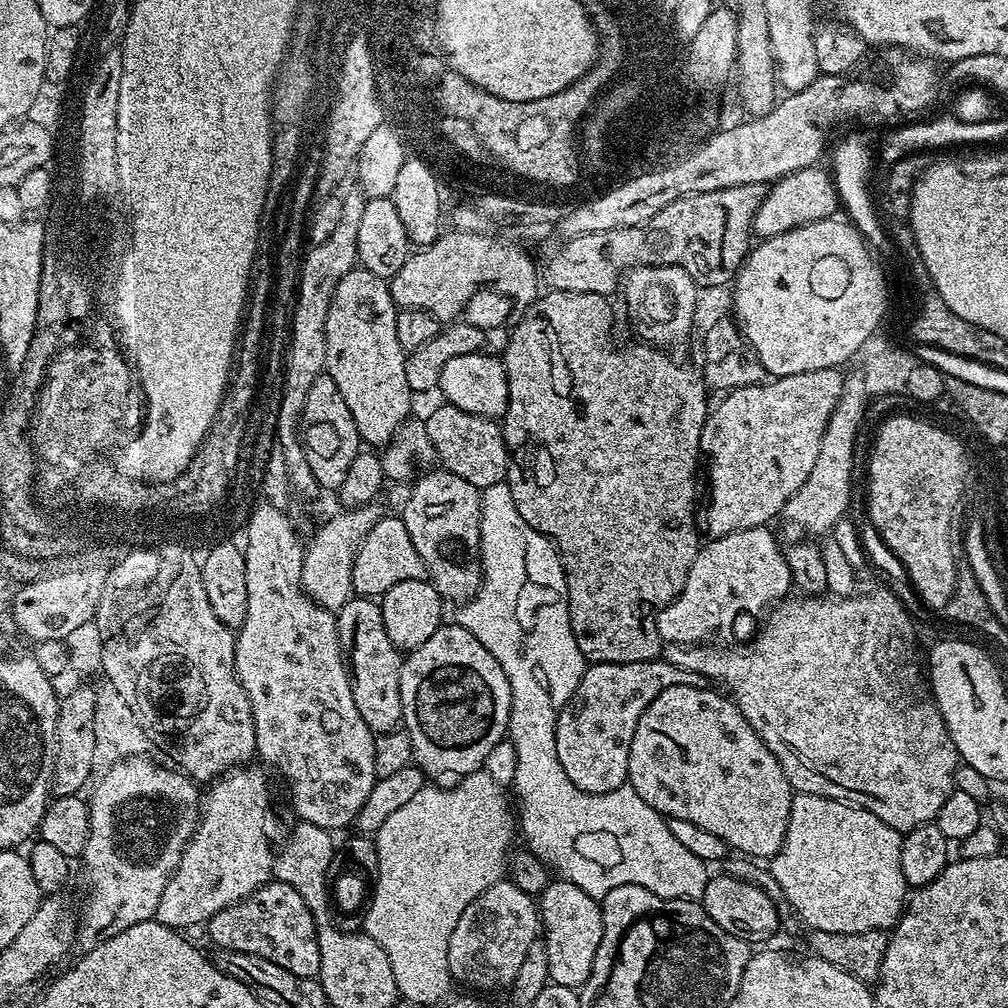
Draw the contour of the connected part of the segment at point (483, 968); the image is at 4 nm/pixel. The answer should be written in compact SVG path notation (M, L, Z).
M500 880L466 906L450 934L447 962L453 981L478 992L494 990L497 986L509 987L539 934L539 907L535 897L524 892L515 881Z

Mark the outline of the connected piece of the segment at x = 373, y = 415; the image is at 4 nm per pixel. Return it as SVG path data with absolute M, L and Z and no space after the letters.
M357 266L338 282L330 314L326 314L326 375L334 378L338 394L350 406L361 441L368 446L392 443L392 435L413 415L414 393L406 382L406 353L398 342L397 311L389 281Z

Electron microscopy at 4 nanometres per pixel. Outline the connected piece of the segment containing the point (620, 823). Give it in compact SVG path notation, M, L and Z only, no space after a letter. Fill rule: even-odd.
M507 482L485 488L480 494L480 570L482 573L480 589L477 590L476 595L471 600L461 607L464 609L461 610L460 616L458 616L458 622L466 630L470 630L470 634L474 634L474 638L478 638L478 642L482 642L482 646L486 646L486 650L490 650L490 654L494 654L494 658L498 658L498 662L510 682L512 705L510 706L510 718L508 719L506 736L512 742L517 755L517 766L515 767L514 778L510 788L514 793L515 807L518 809L518 828L519 831L520 828L524 831L524 836L528 839L529 845L527 844L527 847L535 855L539 856L559 879L574 882L574 886L586 890L586 894L597 898L610 894L610 890L614 890L614 886L626 886L627 884L642 886L667 900L696 900L703 897L710 879L709 865L695 857L694 854L682 846L682 843L678 842L677 838L674 838L674 834L671 833L668 820L665 817L655 812L650 806L646 806L646 802L642 802L642 798L638 798L638 794L631 786L625 786L606 794L590 794L589 792L578 790L578 786L574 786L574 782L570 782L570 778L566 778L566 770L562 770L562 762L558 762L558 754L556 753L556 719L558 714L564 709L566 701L574 694L574 690L584 673L586 661L582 650L578 650L578 642L574 638L574 630L570 626L568 587L566 586L564 564L560 560L560 554L556 551L556 545L548 537L543 536L538 530L534 530L534 526L530 526L530 522L526 522L526 518L522 518L522 514L518 514L518 506L514 506L514 494L510 494L510 486Z

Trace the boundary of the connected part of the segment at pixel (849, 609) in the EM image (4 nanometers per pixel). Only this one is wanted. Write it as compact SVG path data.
M891 590L891 592L876 592L873 596L853 594L843 598L796 594L777 603L767 616L768 621L765 622L764 629L757 634L752 648L708 648L712 646L699 648L695 644L664 644L662 658L671 665L682 666L682 670L700 672L710 682L724 680L725 686L728 687L727 695L744 715L746 722L750 722L752 729L764 739L766 746L776 755L786 778L792 783L796 792L818 794L831 800L843 800L846 804L865 808L870 810L870 814L882 818L882 822L886 822L891 828L897 828L901 834L906 834L910 829L923 824L933 823L938 810L942 810L942 802L946 802L946 798L950 798L950 794L957 787L956 764L959 765L961 759L956 753L954 742L946 730L946 722L938 710L936 701L932 699L929 685L922 673L922 656L921 653L920 656L916 653L917 625L900 603L897 593Z

